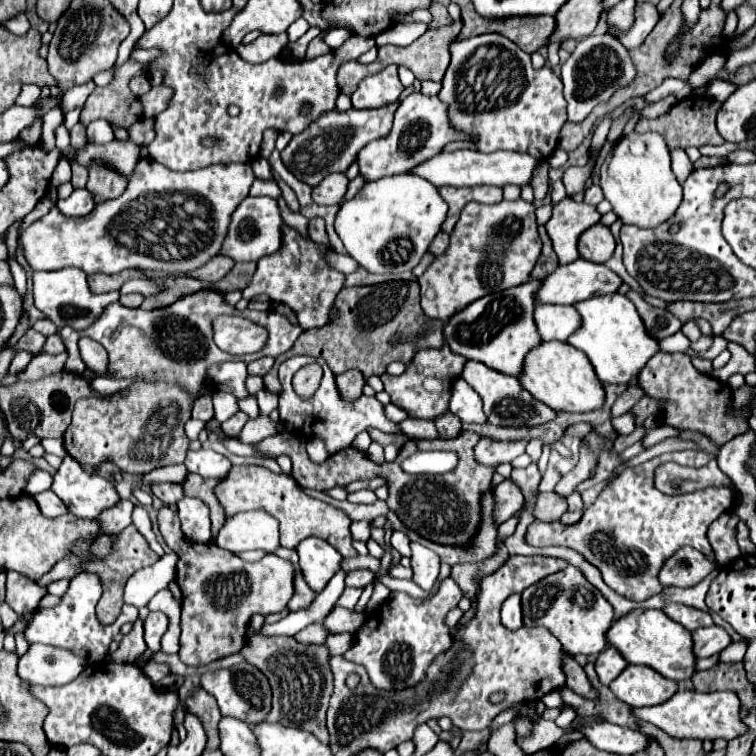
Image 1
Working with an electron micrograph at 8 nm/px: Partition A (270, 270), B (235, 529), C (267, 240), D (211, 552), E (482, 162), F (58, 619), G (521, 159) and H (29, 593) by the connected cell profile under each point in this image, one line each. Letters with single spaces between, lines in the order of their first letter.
A
B
C
D
E G
F
H

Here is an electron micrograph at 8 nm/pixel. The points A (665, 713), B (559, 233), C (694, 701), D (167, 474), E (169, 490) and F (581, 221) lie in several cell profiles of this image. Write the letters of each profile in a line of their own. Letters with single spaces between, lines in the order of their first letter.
A C
B F
D
E

